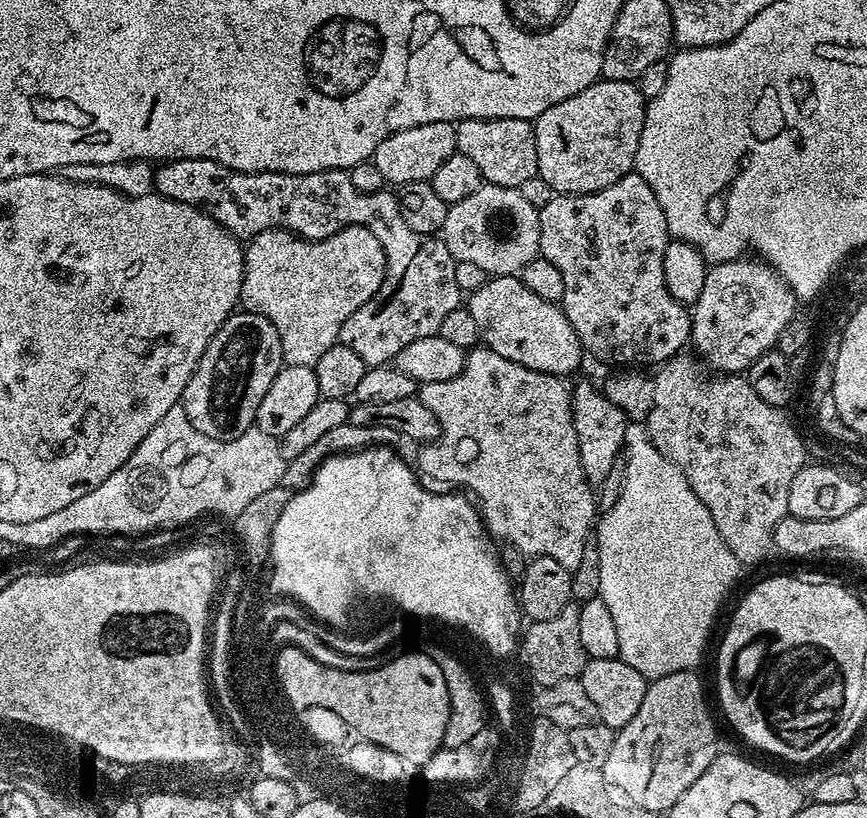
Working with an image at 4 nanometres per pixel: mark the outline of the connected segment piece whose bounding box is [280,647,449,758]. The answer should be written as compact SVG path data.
M281 647L280 650L284 654L284 657L282 658L282 674L284 674L284 692L282 696L289 705L292 703L294 707L298 708L298 710L305 710L310 707L325 707L326 710L333 711L348 728L350 726L354 731L361 732L359 735L363 737L365 741L371 741L373 744L378 744L384 748L388 748L390 751L396 751L405 758L412 758L412 756L427 758L435 756L437 752L441 751L444 731L447 728L449 717L449 700L446 682L441 679L439 666L433 664L428 655L423 655L420 658L410 658L409 660L403 660L402 657L399 656L398 659L396 659L396 664L393 664L392 667L385 668L384 671L370 670L369 672L365 672L363 675L343 675L340 671L329 671L325 668L317 667L316 663L313 663L313 660L302 656L296 651L289 653L283 647Z

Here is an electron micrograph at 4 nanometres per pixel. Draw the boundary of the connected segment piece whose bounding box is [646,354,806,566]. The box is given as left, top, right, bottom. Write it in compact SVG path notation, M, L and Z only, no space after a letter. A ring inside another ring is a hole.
M673 356L655 369L654 404L646 419L648 436L656 449L678 466L696 497L710 510L714 526L734 558L744 566L756 564L773 551L774 530L781 518L788 515L790 482L804 468L806 446L796 439L787 421L754 392L743 375L713 374L699 359L689 356Z

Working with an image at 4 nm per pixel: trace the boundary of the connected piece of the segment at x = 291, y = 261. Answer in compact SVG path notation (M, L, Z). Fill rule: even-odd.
M361 224L338 230L325 240L304 240L283 228L267 228L247 241L244 248L240 304L243 311L266 318L274 330L278 330L285 365L315 368L318 358L339 341L342 326L347 324L350 314L370 302L378 286L382 286L385 274L386 254L382 250L382 242L378 242L371 230Z

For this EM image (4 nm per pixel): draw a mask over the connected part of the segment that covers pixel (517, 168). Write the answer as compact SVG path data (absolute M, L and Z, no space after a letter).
M470 118L455 121L455 125L457 153L467 156L478 166L484 182L519 189L526 178L538 175L538 146L533 121L522 118Z

